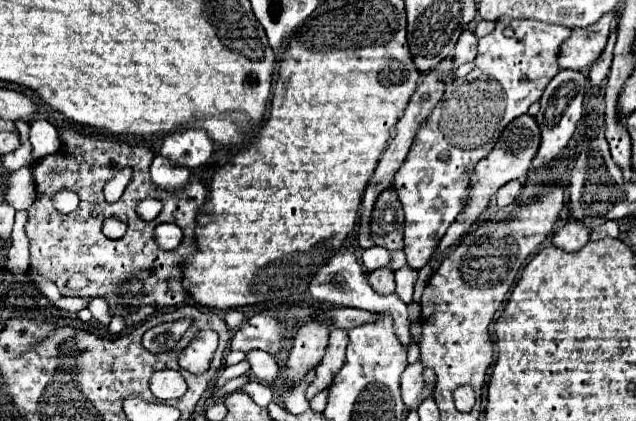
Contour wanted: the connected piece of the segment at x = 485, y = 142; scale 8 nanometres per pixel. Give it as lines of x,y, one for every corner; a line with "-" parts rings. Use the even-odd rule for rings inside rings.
503,16
501,20
495,22
495,30
479,40
475,68
469,72
471,76
457,78
445,86
443,98
437,102
429,118
417,130
413,146
393,180
393,188
397,190
397,198
405,212
403,252
409,268
419,270
429,262
435,248
439,246
439,240
445,236
447,228
453,224
459,210
463,210
463,200
469,194
469,174
473,172
475,164
487,152
491,152
505,126
517,116
523,116
529,110
529,106
541,98
549,80
559,72
557,64
559,46
563,40
567,40
569,34
571,30
565,26
545,24
541,20
509,20
-
505,26
511,26
515,30
513,38
503,36

